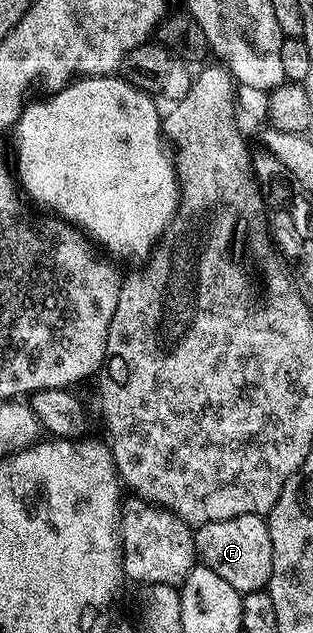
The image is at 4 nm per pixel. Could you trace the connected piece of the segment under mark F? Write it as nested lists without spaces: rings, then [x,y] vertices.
[[[242,515],[225,521],[213,521],[212,523],[206,523],[204,527],[194,528],[193,534],[198,562],[204,567],[213,569],[213,573],[217,573],[217,577],[229,581],[229,585],[233,585],[233,589],[237,589],[240,595],[248,595],[266,588],[267,582],[271,580],[271,574],[273,573],[273,541],[269,537],[267,520],[264,516]]]

